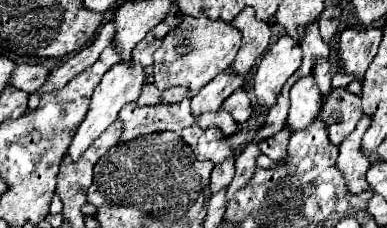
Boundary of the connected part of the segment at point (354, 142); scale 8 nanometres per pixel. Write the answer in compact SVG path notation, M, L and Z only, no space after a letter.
M362 115L362 119L356 125L356 129L340 143L338 169L344 173L350 193L364 193L364 191L370 189L366 179L364 179L364 175L366 175L366 171L370 167L370 161L362 153L362 147L360 147L362 135L364 135L364 131L368 127L370 127L370 117Z

